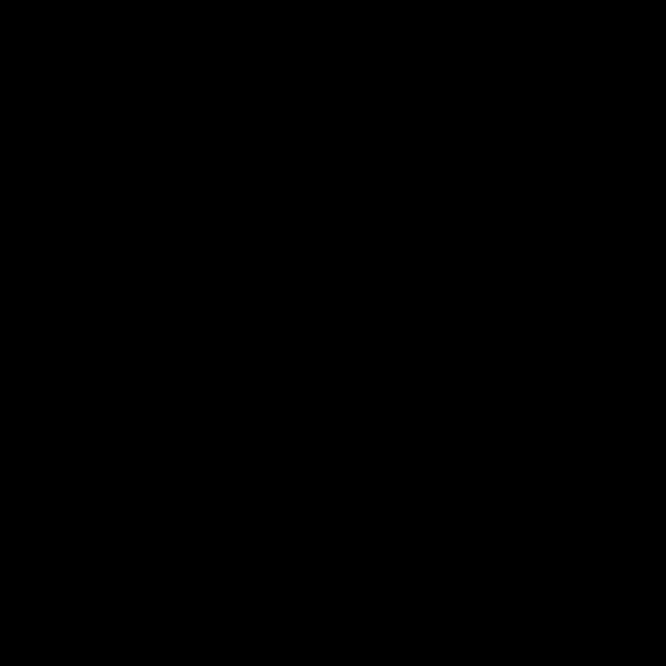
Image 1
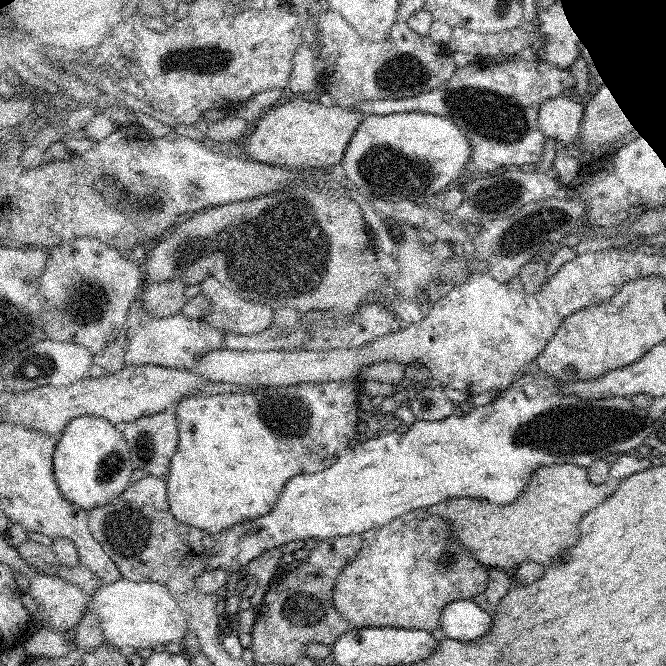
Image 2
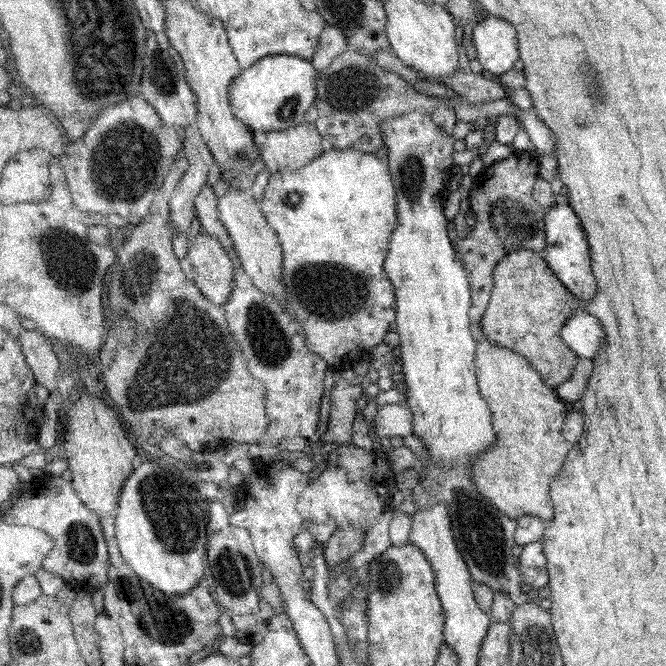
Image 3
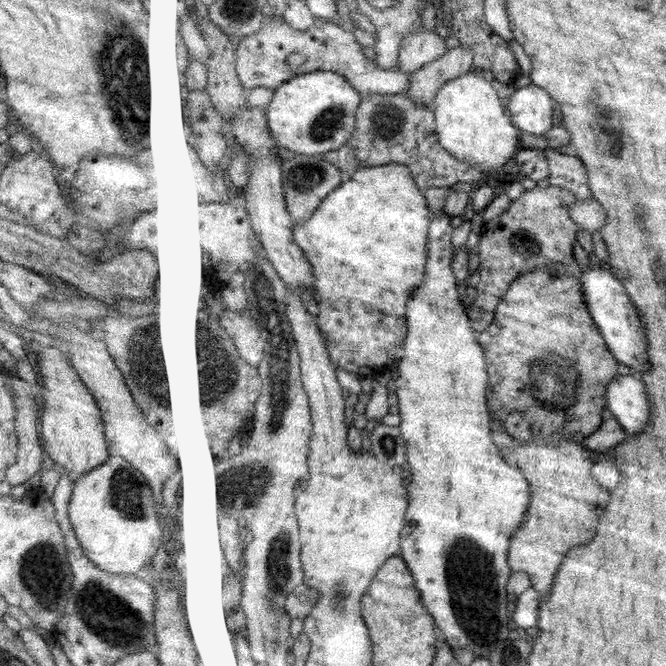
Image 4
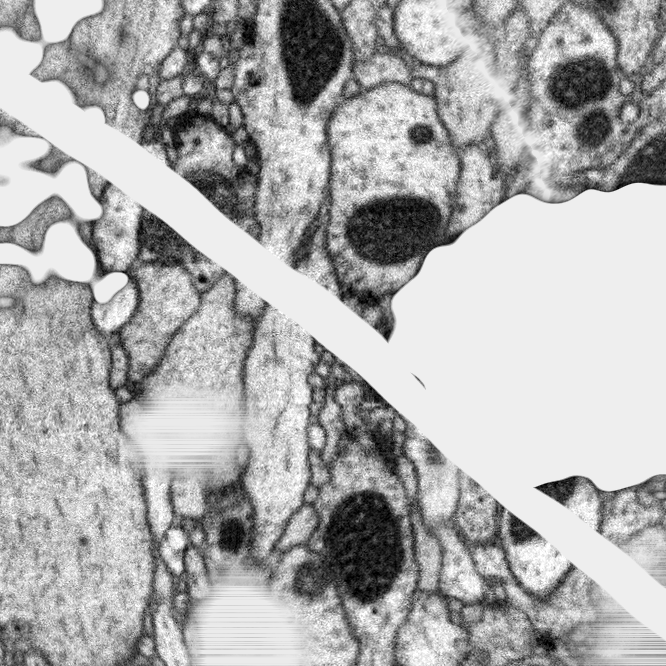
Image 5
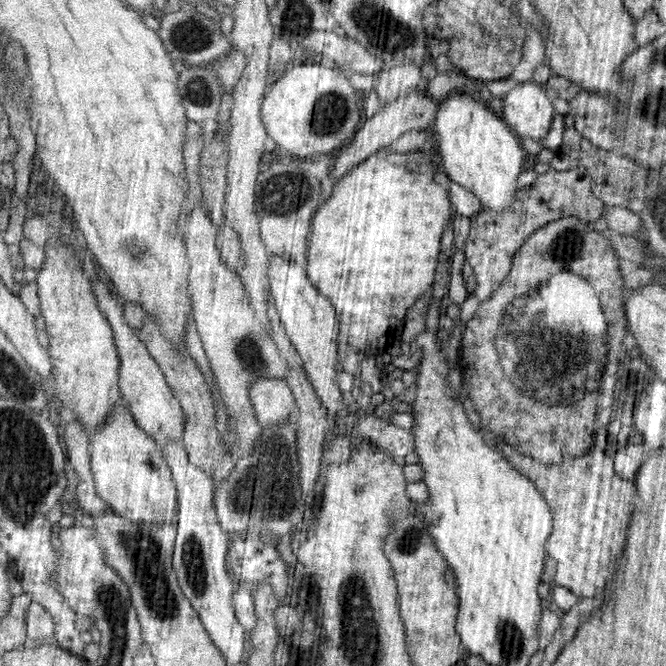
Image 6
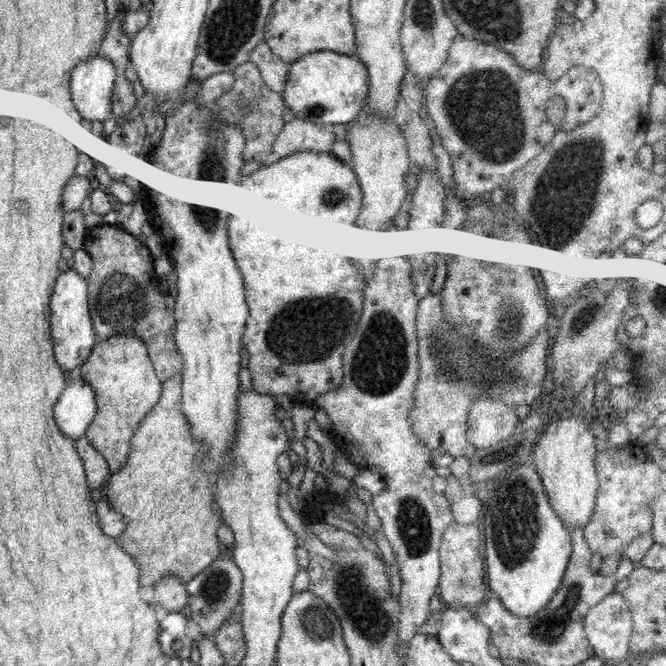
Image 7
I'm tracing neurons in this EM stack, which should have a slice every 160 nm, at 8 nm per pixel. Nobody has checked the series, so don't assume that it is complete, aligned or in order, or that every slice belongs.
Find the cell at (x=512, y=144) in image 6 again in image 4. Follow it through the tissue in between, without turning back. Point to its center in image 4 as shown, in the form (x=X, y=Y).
(x=472, y=123)

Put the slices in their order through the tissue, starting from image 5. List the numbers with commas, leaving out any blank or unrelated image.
5, 7, 3, 2, 4, 6

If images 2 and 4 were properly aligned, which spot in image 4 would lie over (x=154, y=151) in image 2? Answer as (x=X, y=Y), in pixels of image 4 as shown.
(x=17, y=302)

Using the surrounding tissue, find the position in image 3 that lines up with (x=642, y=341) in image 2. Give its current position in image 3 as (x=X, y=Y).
(x=431, y=634)

